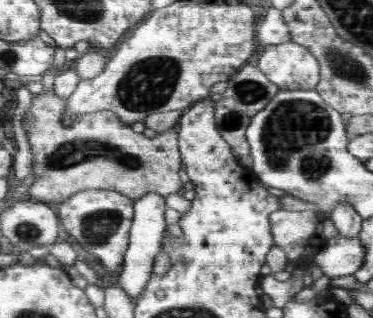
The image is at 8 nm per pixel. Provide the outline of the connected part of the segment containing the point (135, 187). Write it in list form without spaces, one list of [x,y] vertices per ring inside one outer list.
[[[54,88],[32,95],[30,109],[22,117],[22,128],[28,136],[28,145],[34,155],[32,173],[34,185],[29,194],[32,200],[56,204],[86,190],[114,190],[132,200],[137,200],[146,193],[157,193],[166,197],[179,191],[183,185],[178,176],[182,168],[181,153],[178,147],[176,129],[169,130],[155,137],[145,137],[143,133],[134,133],[129,125],[120,122],[116,112],[98,111],[72,118],[72,124],[65,126],[65,112],[68,100],[58,96]]]

